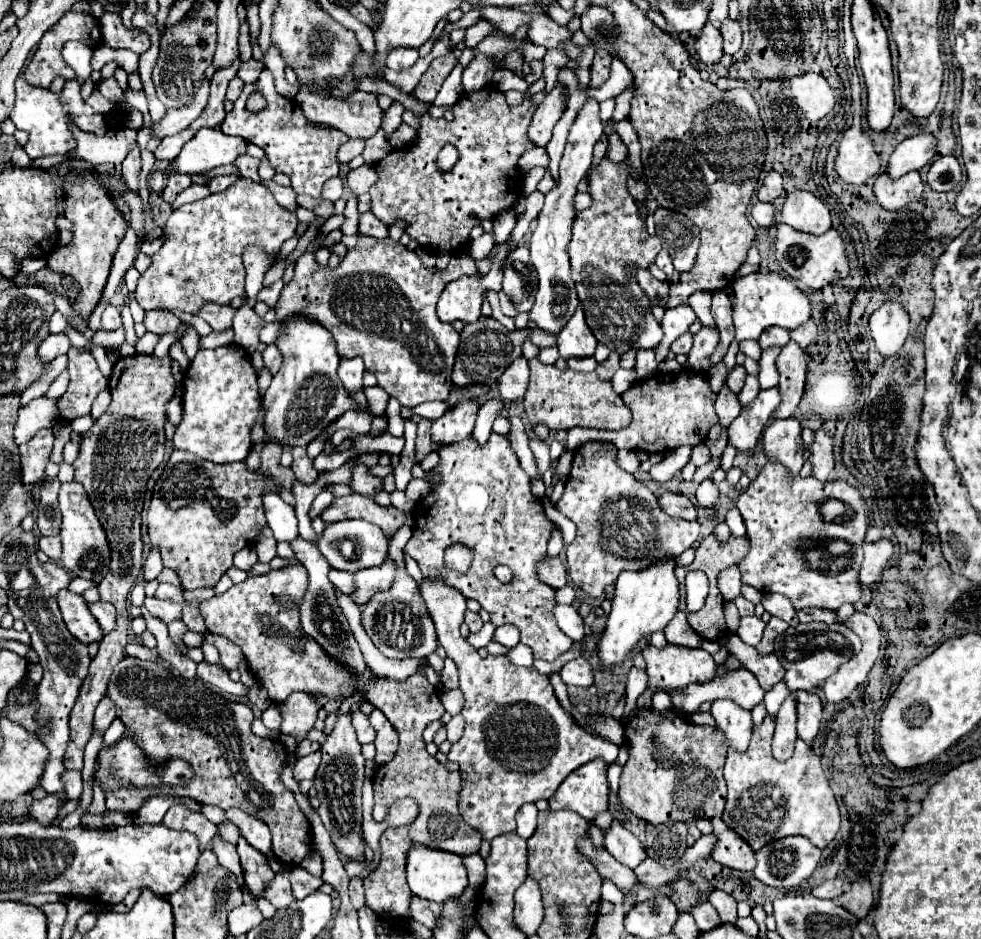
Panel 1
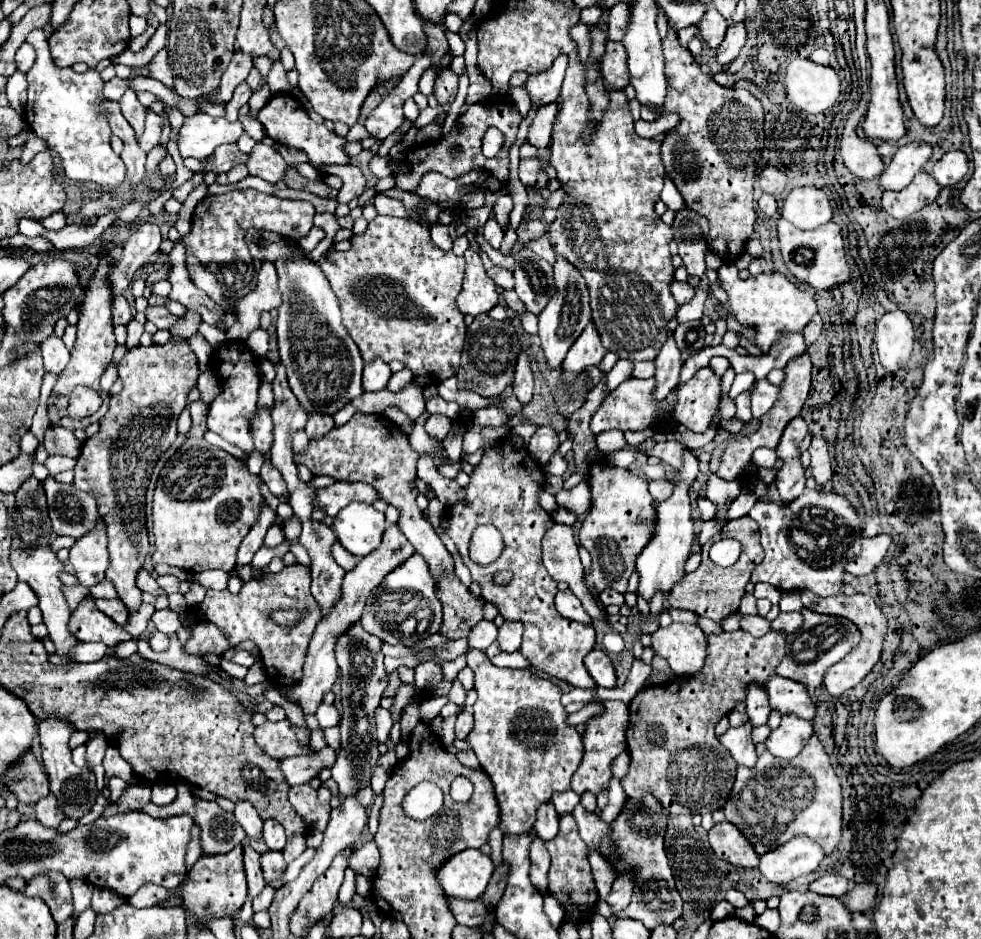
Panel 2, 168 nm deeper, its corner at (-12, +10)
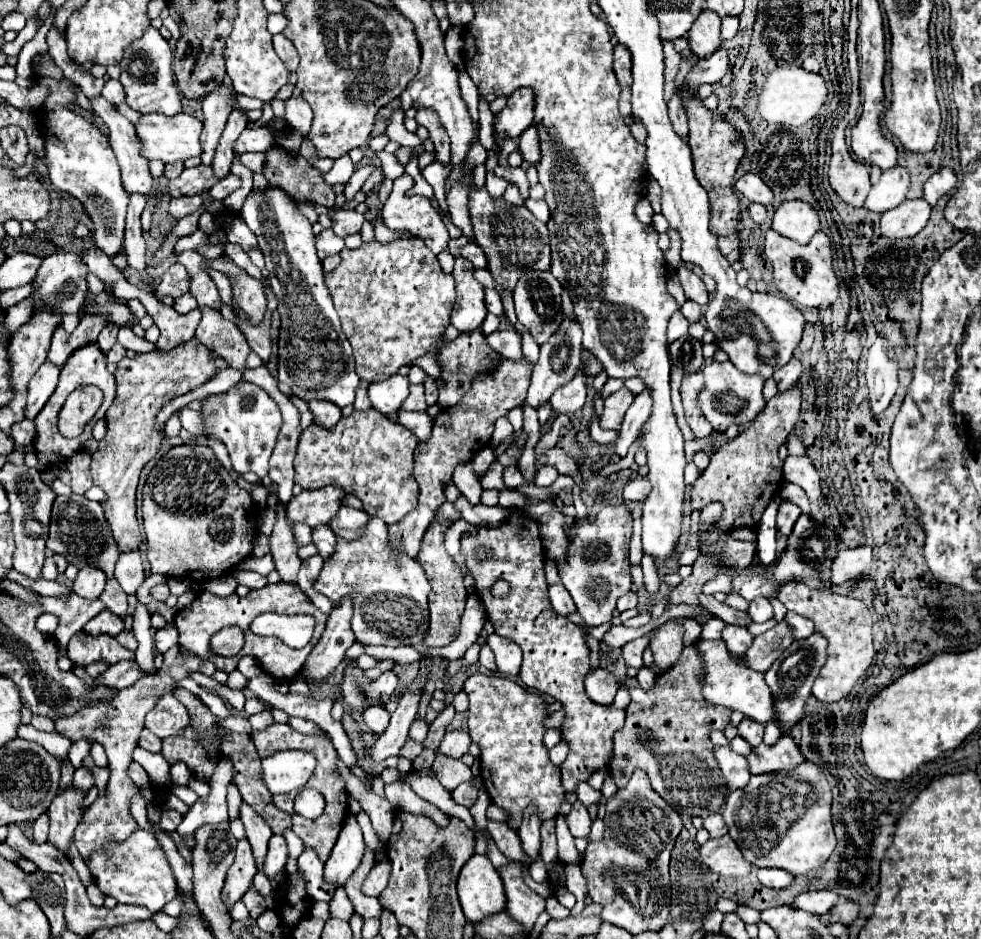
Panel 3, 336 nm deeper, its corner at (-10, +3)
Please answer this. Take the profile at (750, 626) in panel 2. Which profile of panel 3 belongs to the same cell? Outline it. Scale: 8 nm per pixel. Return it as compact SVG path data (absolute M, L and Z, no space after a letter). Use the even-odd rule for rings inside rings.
M734 625L724 627L722 639L724 639L728 651L736 657L744 655L748 651L748 647L752 645L752 641L754 641L754 637L750 635L750 631L746 627L734 627Z

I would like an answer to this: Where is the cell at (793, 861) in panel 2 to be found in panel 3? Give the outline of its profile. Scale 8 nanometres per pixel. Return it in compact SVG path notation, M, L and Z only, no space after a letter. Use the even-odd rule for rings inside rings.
M758 869L758 881L764 887L784 889L794 881L794 877L790 877L790 873L782 871L782 869Z

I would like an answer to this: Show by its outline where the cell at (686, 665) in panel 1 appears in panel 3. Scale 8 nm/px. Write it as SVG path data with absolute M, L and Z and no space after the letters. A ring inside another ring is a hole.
M668 621L668 623L660 625L656 635L650 639L650 649L654 653L654 661L656 661L660 673L670 669L678 661L678 655L684 649L682 637L684 637L682 625Z

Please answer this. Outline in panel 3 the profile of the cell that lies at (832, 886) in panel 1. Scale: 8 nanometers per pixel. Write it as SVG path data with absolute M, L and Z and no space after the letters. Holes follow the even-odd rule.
M814 889L814 891L806 891L806 893L798 895L794 899L794 907L814 913L814 915L824 915L838 903L838 899L840 899L838 893L834 893L830 889Z

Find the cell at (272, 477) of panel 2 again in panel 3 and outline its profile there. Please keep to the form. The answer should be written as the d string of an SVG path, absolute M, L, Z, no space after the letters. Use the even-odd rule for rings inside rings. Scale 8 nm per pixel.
M244 383L238 387L232 387L228 393L222 395L212 395L206 397L202 415L208 417L206 425L208 425L208 435L218 437L224 443L232 443L232 431L234 431L234 443L238 445L226 445L230 459L232 459L232 467L236 469L236 473L256 473L260 479L264 479L268 475L268 459L272 455L280 425L282 425L282 415L278 405L268 397L268 393L252 383Z

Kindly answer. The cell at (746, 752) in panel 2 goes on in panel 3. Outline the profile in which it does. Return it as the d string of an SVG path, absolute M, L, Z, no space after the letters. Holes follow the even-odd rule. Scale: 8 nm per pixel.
M728 745L726 747L714 747L714 757L718 759L718 765L728 781L728 789L734 791L738 787L744 787L748 783L750 769L746 769L746 757L734 753Z

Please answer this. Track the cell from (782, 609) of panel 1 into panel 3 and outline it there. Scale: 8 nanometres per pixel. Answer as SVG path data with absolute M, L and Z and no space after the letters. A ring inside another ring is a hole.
M788 611L788 613L786 613L786 621L794 627L794 635L796 635L798 639L810 637L810 635L814 633L814 625L812 625L812 621L800 617L800 615L794 613L794 611Z

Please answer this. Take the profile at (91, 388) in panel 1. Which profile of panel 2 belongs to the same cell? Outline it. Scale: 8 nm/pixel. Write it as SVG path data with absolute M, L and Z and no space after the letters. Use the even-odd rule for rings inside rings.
M102 256L102 262L100 262L100 268L96 270L94 278L90 280L90 284L84 288L86 290L86 296L84 296L84 304L80 306L80 322L78 322L78 336L76 336L76 342L74 342L74 350L70 352L72 358L68 362L68 366L62 370L54 390L52 390L52 396L50 396L50 408L48 408L48 416L50 416L50 424L52 426L64 426L68 430L76 430L76 428L86 428L90 426L92 422L98 422L106 412L108 412L108 400L110 400L110 394L108 392L102 392L102 400L104 404L100 406L100 410L84 420L70 420L66 414L68 414L68 396L72 392L74 386L82 384L82 386L90 386L90 388L96 388L100 390L100 376L104 374L104 370L110 366L112 362L112 352L116 348L116 340L114 340L114 334L112 334L112 316L110 316L110 306L112 306L112 296L110 296L110 290L108 290L108 270L110 270L110 260L112 256Z

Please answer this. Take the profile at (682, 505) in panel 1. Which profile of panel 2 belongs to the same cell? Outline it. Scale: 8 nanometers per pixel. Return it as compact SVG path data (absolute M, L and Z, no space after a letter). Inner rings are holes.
M654 480L654 482L648 484L648 490L650 490L652 498L654 498L656 502L660 502L660 500L668 498L668 494L672 492L672 484L670 484L668 480Z

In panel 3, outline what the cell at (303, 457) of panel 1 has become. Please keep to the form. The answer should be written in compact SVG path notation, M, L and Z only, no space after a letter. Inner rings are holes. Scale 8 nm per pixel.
M310 401L308 407L314 415L314 423L322 425L322 427L334 427L342 417L340 409L328 401Z

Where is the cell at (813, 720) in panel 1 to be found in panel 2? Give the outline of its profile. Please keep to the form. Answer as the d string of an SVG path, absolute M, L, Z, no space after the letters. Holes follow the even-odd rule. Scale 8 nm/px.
M774 674L766 684L764 690L768 694L768 702L772 710L778 710L782 716L796 714L802 720L814 720L816 706L808 696L808 690L798 682L788 682L788 678L780 678Z

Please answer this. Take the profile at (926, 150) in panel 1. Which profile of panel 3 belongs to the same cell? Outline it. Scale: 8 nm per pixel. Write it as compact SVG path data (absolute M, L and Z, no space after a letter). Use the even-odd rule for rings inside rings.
M896 165L894 169L886 169L876 185L872 185L864 207L874 213L884 213L894 209L906 199L910 189L910 173L908 169Z

